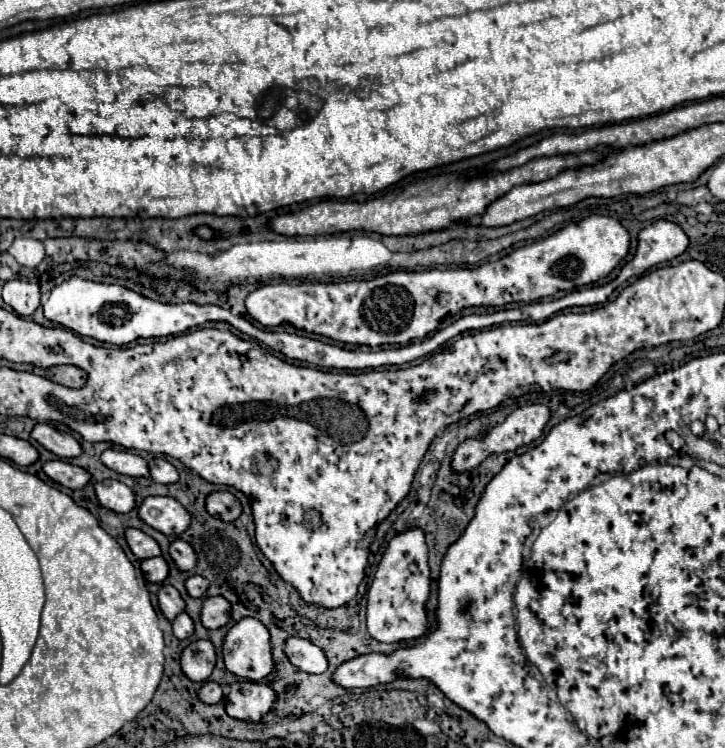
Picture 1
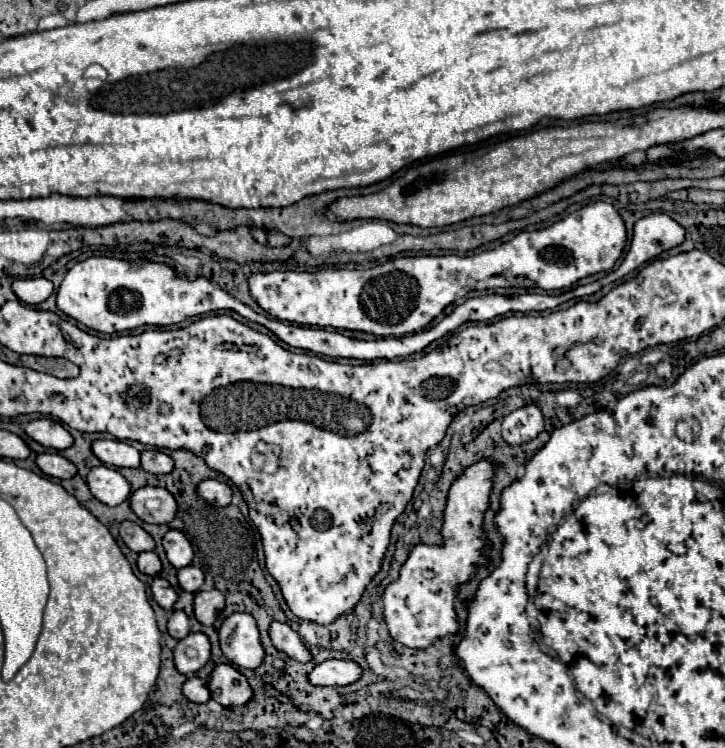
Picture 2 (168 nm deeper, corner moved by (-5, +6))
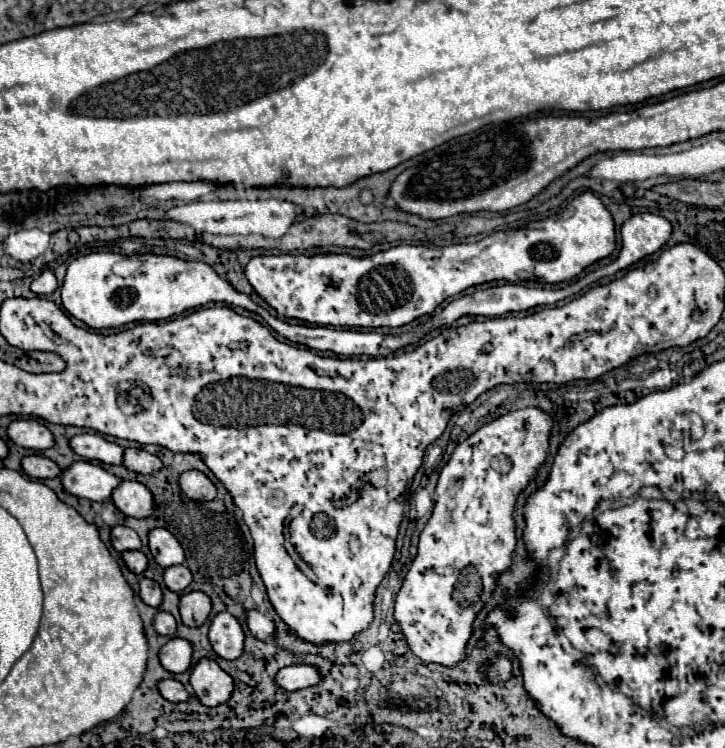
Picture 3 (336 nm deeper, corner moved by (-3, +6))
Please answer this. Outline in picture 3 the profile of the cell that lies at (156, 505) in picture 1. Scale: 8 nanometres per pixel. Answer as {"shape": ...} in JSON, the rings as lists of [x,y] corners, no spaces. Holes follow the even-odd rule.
{"shape":[[[121,481],[121,485],[113,491],[113,503],[125,515],[137,519],[147,519],[155,507],[151,491],[137,481]]]}

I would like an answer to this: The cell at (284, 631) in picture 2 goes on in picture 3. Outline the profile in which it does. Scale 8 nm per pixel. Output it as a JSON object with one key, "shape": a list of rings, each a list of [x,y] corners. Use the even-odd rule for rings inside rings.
{"shape":[[[253,609],[253,611],[247,613],[247,625],[249,625],[249,631],[257,639],[261,639],[265,643],[273,643],[273,639],[275,639],[275,623],[269,617],[265,617],[263,613]]]}

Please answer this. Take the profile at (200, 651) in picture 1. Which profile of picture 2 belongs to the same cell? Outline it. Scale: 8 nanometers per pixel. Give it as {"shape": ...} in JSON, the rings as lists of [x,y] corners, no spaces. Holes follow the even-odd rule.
{"shape":[[[189,633],[173,649],[173,661],[179,673],[193,675],[199,671],[211,657],[211,643],[203,633]]]}

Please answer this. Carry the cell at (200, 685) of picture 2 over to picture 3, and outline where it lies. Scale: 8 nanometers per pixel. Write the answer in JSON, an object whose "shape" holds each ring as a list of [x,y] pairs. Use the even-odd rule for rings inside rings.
{"shape":[[[165,679],[165,681],[159,681],[159,691],[161,695],[167,699],[167,701],[173,701],[173,703],[179,703],[179,701],[189,701],[189,691],[185,689],[185,685],[177,679]]]}

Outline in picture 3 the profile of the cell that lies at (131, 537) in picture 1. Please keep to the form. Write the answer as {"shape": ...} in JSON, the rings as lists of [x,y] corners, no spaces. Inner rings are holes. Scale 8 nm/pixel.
{"shape":[[[113,527],[111,531],[111,545],[123,553],[123,551],[133,551],[133,549],[141,549],[141,539],[139,535],[131,529],[131,527]]]}

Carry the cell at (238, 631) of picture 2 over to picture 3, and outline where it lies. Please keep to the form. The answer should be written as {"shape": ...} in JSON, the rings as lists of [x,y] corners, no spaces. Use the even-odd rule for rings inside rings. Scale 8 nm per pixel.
{"shape":[[[223,611],[217,613],[215,619],[211,621],[211,629],[209,629],[209,641],[215,649],[215,653],[223,659],[235,661],[243,655],[245,651],[245,633],[241,623],[237,621],[237,617],[233,617],[231,613]]]}

